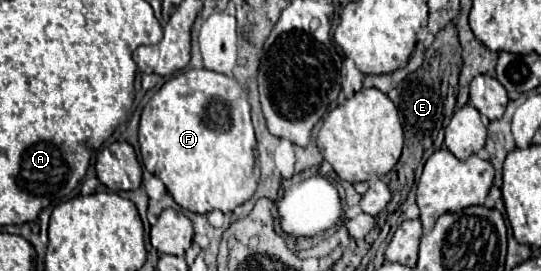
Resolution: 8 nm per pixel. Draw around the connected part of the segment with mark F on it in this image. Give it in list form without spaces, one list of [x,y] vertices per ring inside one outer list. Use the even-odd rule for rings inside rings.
[[[207,68],[187,70],[167,80],[143,108],[139,124],[141,160],[145,168],[165,184],[165,188],[181,208],[197,214],[211,210],[229,214],[235,206],[245,204],[254,195],[260,179],[258,173],[254,178],[257,140],[249,112],[251,106],[247,92],[237,84],[235,78],[217,74]]]

